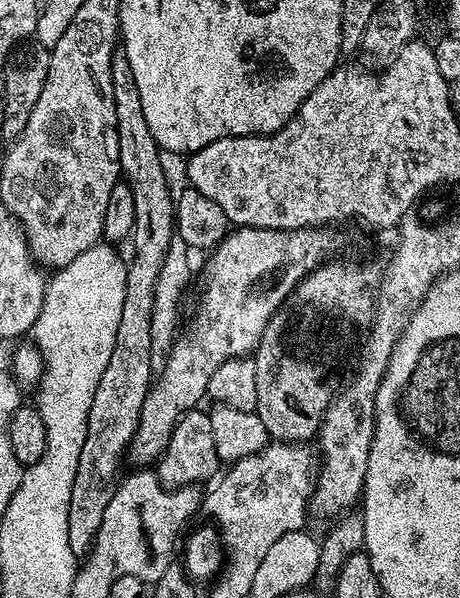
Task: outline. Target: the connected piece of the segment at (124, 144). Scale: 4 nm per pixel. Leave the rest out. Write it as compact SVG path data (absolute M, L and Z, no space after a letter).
M116 49L110 64L110 76L114 84L114 112L116 113L116 143L123 181L132 194L132 215L134 228L130 246L136 249L132 262L127 263L126 292L122 300L122 320L118 320L118 336L114 336L114 352L110 352L110 361L106 363L106 372L102 372L102 380L98 380L98 392L94 392L94 400L90 403L90 416L86 424L86 440L82 444L82 453L78 455L78 472L74 472L74 488L70 488L70 512L68 513L68 535L70 536L70 552L77 556L87 555L94 540L98 536L98 528L102 528L102 515L106 512L106 504L114 496L120 474L120 461L125 461L128 446L138 428L138 420L142 416L142 404L148 398L154 381L152 365L152 337L150 336L150 320L154 312L154 288L162 268L162 260L170 248L176 229L176 208L173 195L168 195L168 178L164 175L164 166L160 163L162 151L157 146L150 128L146 124L146 115L142 113L142 100L138 100L138 84L134 84L134 72L130 72L130 60L126 60L126 52Z

